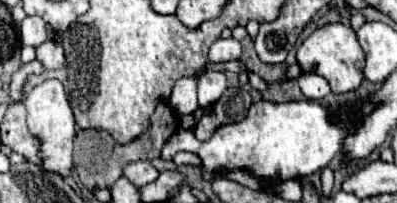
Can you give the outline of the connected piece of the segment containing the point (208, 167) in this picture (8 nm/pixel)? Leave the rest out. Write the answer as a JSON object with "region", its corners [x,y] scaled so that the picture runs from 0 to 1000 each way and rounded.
{"region":[[[652,498],[637,507],[622,576],[602,606],[582,606],[582,616],[562,616],[542,645],[542,665],[506,704],[491,685],[491,665],[481,645],[451,635],[411,724],[406,773],[426,783],[436,773],[446,744],[481,744],[496,754],[511,793],[511,872],[537,892],[557,862],[557,833],[572,842],[627,842],[637,872],[647,872],[657,892],[662,921],[693,921],[703,901],[718,892],[738,892],[738,882],[763,882],[793,842],[804,842],[809,823],[819,823],[854,744],[859,744],[859,685],[874,665],[874,645],[884,645],[894,616],[894,596],[844,596],[829,557],[824,527],[793,507],[793,498],[733,498],[733,507],[678,507],[678,498]]]}

